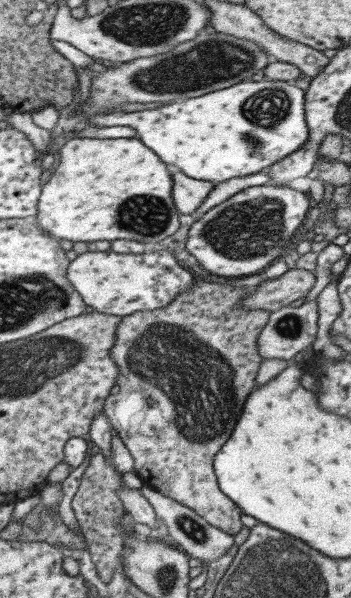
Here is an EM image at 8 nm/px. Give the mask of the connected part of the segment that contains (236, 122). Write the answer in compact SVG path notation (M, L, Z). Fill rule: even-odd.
M248 79L230 87L217 89L190 99L170 102L166 106L154 109L94 114L89 117L89 123L94 127L114 127L114 125L132 127L135 131L135 138L156 153L162 163L176 167L180 173L184 173L192 179L222 183L234 177L258 173L261 169L272 166L305 145L309 133L304 117L304 94L302 90L294 86L293 82ZM262 89L280 89L280 91L284 91L286 99L290 101L284 119L276 121L272 127L258 127L258 125L250 123L246 117L242 117L242 111L240 111L244 101Z

